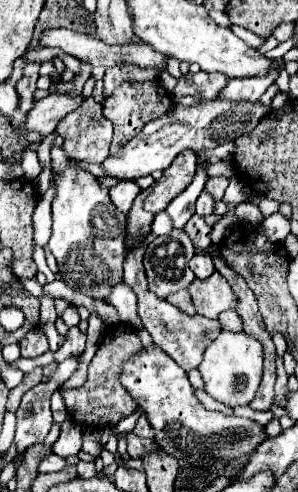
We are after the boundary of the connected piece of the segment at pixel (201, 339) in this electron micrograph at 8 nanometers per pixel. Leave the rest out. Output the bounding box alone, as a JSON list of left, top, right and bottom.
[123,238,221,372]

